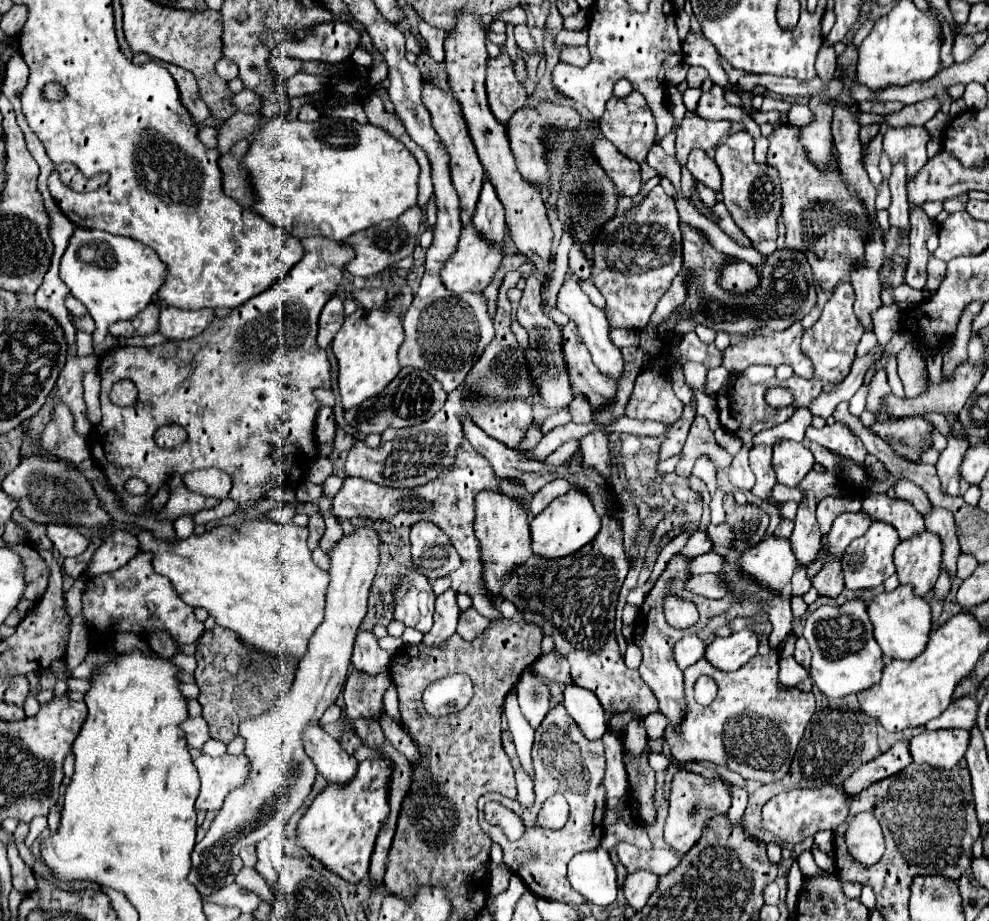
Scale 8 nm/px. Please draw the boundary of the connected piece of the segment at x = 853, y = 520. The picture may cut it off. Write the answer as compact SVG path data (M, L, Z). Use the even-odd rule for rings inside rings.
M845 512L835 518L833 528L821 538L821 552L833 558L841 558L851 540L863 536L871 526L871 518L865 512Z

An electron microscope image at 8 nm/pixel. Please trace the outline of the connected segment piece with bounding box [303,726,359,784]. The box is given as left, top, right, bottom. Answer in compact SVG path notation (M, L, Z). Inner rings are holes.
M309 726L303 732L305 752L311 756L319 774L329 784L347 784L353 780L359 762L347 754L341 744L331 738L321 726Z

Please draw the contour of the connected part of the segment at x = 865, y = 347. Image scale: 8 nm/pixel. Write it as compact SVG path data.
M865 332L865 334L863 334L863 338L861 338L861 342L859 342L857 356L865 356L865 354L873 348L873 344L875 344L875 342L877 342L875 334L873 334L873 332Z

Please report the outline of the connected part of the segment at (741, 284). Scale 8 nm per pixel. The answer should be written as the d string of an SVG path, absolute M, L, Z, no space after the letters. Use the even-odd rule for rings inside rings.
M733 262L721 268L719 284L729 292L749 292L755 290L759 284L757 270L749 262Z

